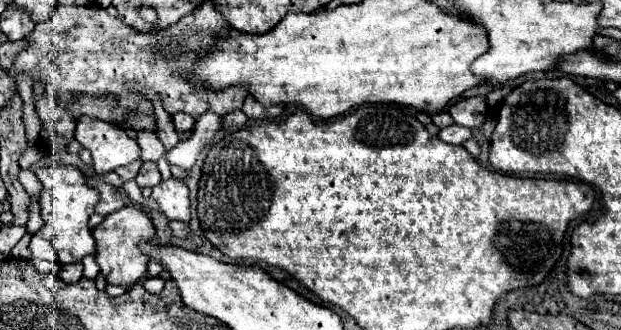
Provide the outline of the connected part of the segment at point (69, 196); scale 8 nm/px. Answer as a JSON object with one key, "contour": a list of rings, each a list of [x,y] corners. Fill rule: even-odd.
{"contour":[[[54,165],[36,169],[36,177],[42,183],[42,197],[40,197],[40,213],[44,219],[44,227],[40,235],[48,239],[60,259],[60,263],[74,263],[84,255],[96,249],[94,237],[88,229],[88,219],[94,213],[94,205],[98,203],[100,195],[98,189],[92,189],[84,181],[84,173],[72,165]]]}

